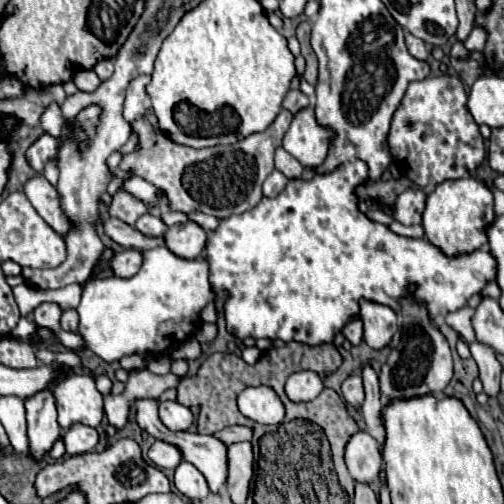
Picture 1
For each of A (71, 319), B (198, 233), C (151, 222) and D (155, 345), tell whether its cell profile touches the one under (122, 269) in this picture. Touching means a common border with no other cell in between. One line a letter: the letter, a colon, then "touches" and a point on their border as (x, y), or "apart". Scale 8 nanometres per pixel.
A: apart
B: apart
C: apart
D: touches (135, 272)

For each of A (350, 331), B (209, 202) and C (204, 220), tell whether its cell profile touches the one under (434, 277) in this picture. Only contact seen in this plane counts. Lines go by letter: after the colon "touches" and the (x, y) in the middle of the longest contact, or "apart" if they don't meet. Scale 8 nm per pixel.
A: touches (348, 321)
B: touches (244, 211)
C: touches (215, 229)

